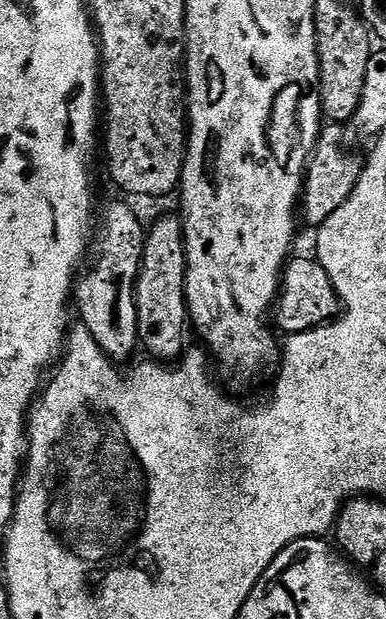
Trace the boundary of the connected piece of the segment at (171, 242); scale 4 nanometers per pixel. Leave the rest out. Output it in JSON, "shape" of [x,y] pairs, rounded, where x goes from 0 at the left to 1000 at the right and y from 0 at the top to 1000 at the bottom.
{"shape":[[[430,349],[402,359],[381,373],[378,394],[368,401],[368,428],[347,456],[347,486],[358,515],[358,554],[378,561],[386,575],[407,586],[440,588],[459,583],[479,567],[477,533],[487,530],[482,507],[482,407],[464,351]]]}

